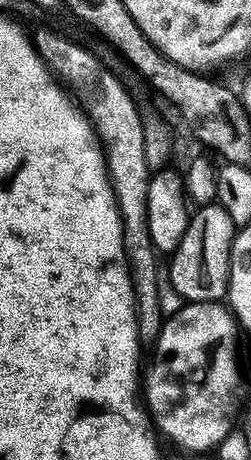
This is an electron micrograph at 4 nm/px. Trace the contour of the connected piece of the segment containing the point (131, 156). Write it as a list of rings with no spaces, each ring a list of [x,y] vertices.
[[[37,28],[33,44],[40,57],[49,68],[75,93],[79,102],[85,106],[89,120],[93,124],[101,144],[104,146],[108,177],[114,187],[123,219],[123,245],[128,258],[132,287],[136,295],[136,321],[139,323],[139,341],[141,346],[155,346],[164,314],[160,309],[160,291],[158,289],[157,250],[152,246],[148,225],[148,193],[151,172],[146,163],[143,127],[134,102],[121,84],[119,76],[99,60],[95,52],[48,30]]]

